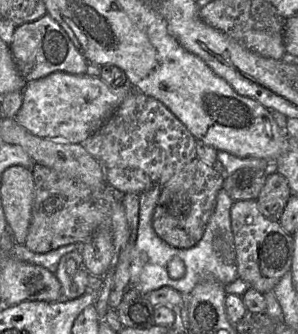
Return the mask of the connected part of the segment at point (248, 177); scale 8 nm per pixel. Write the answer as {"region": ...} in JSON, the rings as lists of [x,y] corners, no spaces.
{"region":[[[243,168],[224,176],[223,189],[233,199],[256,200],[270,170]]]}

